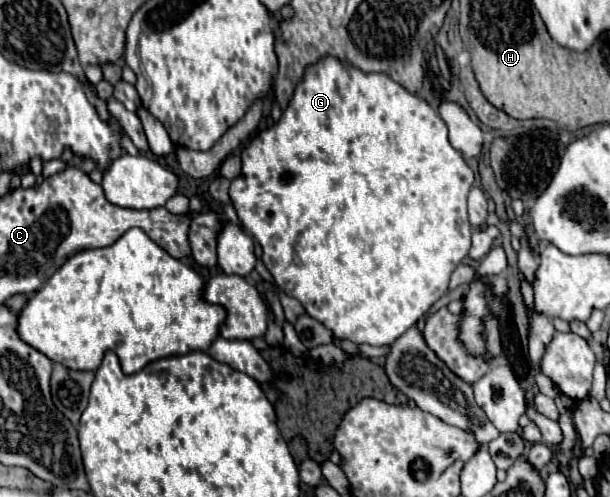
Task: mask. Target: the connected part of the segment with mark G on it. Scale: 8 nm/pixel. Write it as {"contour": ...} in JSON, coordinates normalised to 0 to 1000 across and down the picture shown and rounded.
{"contour":[[[531,113],[528,121],[508,129],[498,141],[498,153],[482,177],[472,217],[462,225],[459,241],[446,258],[420,270],[397,302],[397,346],[390,358],[380,362],[377,402],[387,419],[397,459],[413,471],[430,495],[430,527],[443,543],[456,579],[462,579],[472,596],[492,604],[502,628],[521,648],[528,648],[538,664],[544,664],[551,680],[567,680],[580,692],[636,696],[656,672],[662,672],[662,664],[679,656],[721,596],[731,592],[738,551],[767,511],[774,467],[764,431],[764,394],[774,378],[774,366],[777,346],[761,326],[757,310],[741,298],[741,290],[734,286],[734,262],[728,241],[698,201],[669,185],[630,145],[600,149],[564,121]]]}

